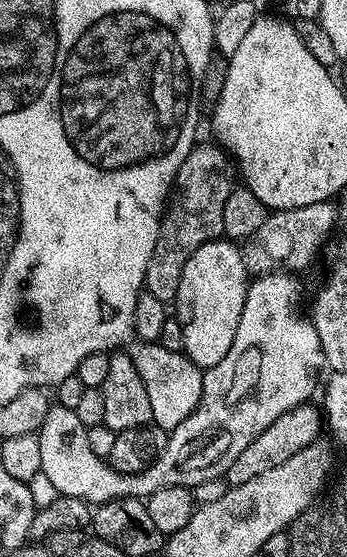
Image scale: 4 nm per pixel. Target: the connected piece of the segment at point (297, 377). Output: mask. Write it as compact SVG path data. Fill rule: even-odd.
M282 270L274 271L268 275L261 275L250 280L247 288L247 296L245 297L245 309L241 309L241 321L237 325L237 337L233 337L233 345L229 345L229 353L225 353L225 357L221 357L221 361L217 361L217 365L204 370L201 401L197 405L197 409L189 417L185 417L185 421L181 421L181 425L173 428L167 437L165 453L161 453L161 457L157 457L157 461L153 461L153 465L149 465L149 469L145 469L141 475L122 475L120 471L113 469L106 459L97 457L97 453L93 453L93 449L89 449L87 427L81 425L81 417L77 417L77 413L73 409L65 409L58 405L52 406L49 417L45 417L45 425L41 425L41 429L37 434L41 441L41 473L45 477L49 477L49 481L53 481L53 489L57 489L60 496L79 498L81 501L90 505L98 505L108 503L114 499L141 499L145 501L153 493L157 493L157 489L169 489L173 485L181 485L182 487L193 489L197 485L201 485L201 481L209 481L210 479L218 479L226 476L229 465L233 465L233 461L237 461L237 456L251 444L253 437L258 437L260 433L265 433L265 429L269 429L269 425L273 425L273 421L277 421L277 417L289 413L295 407L304 406L310 400L307 398L314 393L315 386L318 383L320 386L321 375L319 379L319 370L324 370L325 367L323 350L321 349L321 337L317 337L317 329L310 318L304 312L303 315L299 312L299 283L295 279L298 278L294 274Z

